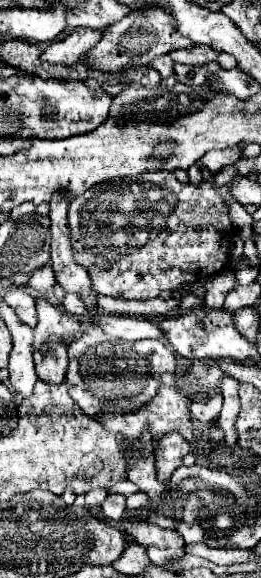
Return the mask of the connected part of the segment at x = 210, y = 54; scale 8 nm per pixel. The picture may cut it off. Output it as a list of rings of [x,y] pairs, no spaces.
[[[195,44],[195,46],[189,46],[185,50],[175,50],[171,52],[171,58],[175,62],[183,62],[183,64],[191,64],[191,66],[197,66],[197,64],[207,64],[207,62],[215,62],[219,56],[219,52],[211,46],[203,46],[203,44]]]

